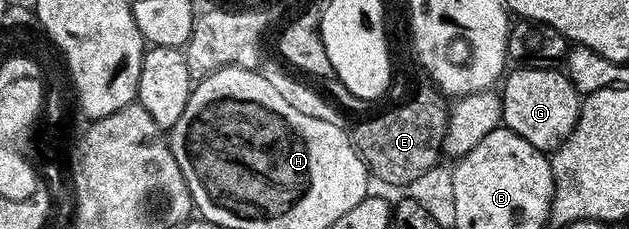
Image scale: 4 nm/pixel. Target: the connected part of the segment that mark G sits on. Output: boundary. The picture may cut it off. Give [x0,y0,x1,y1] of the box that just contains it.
[502,68,581,154]

